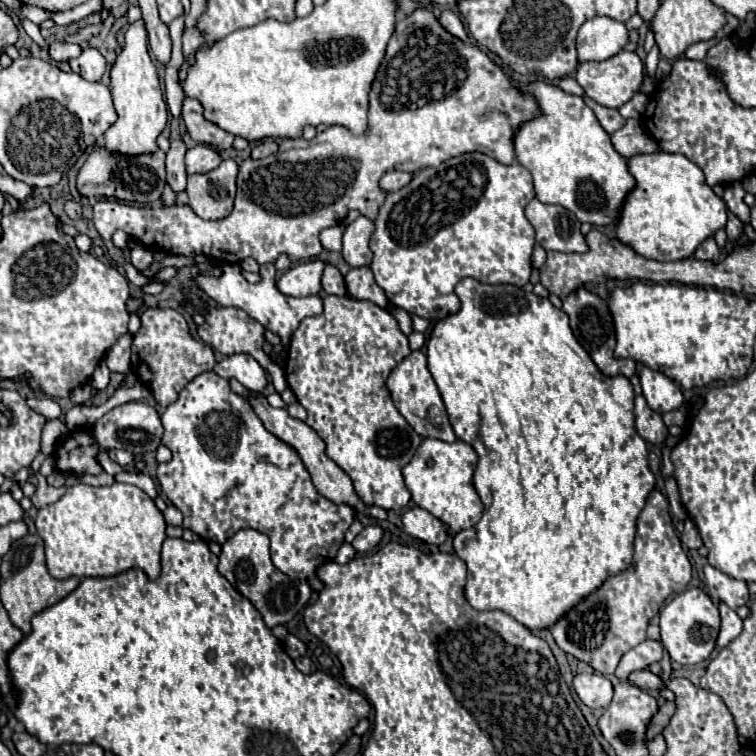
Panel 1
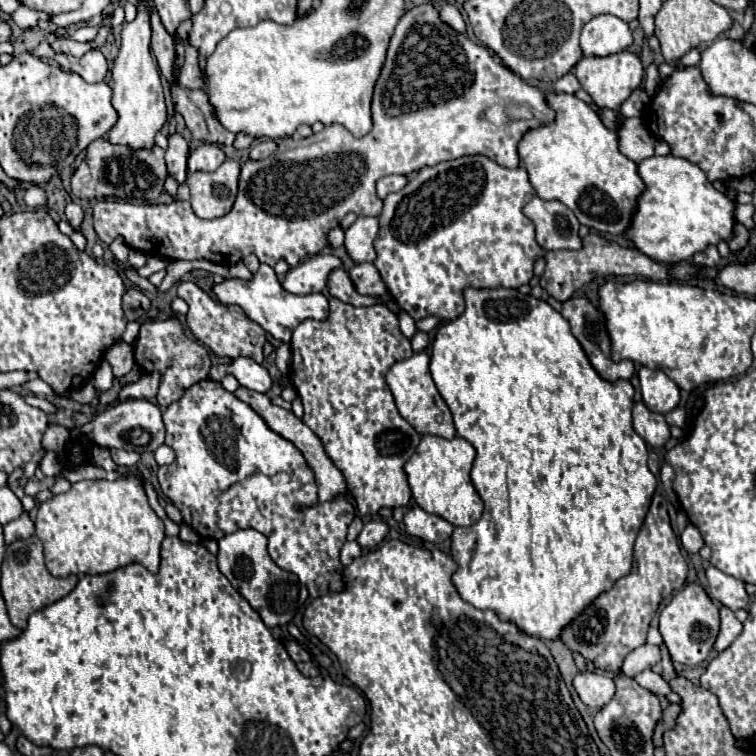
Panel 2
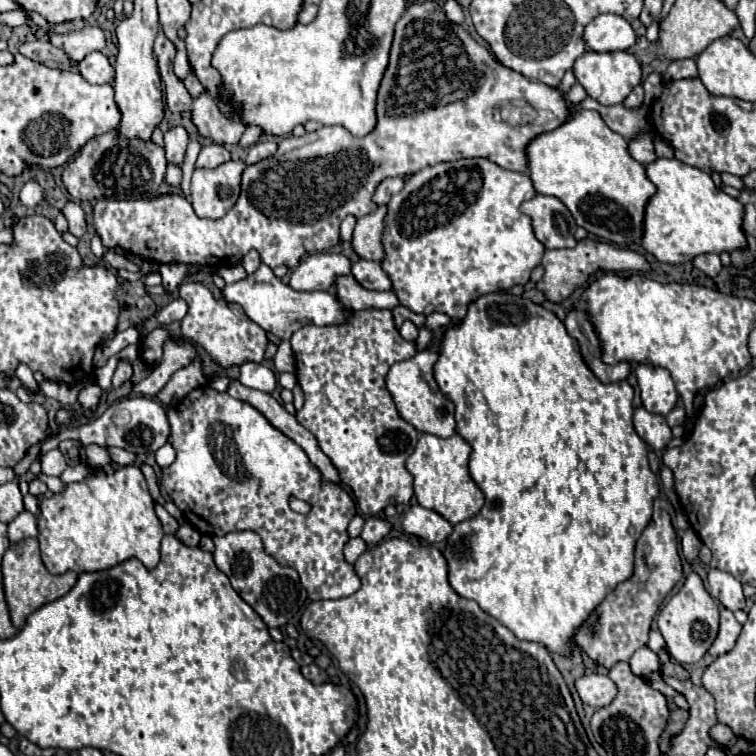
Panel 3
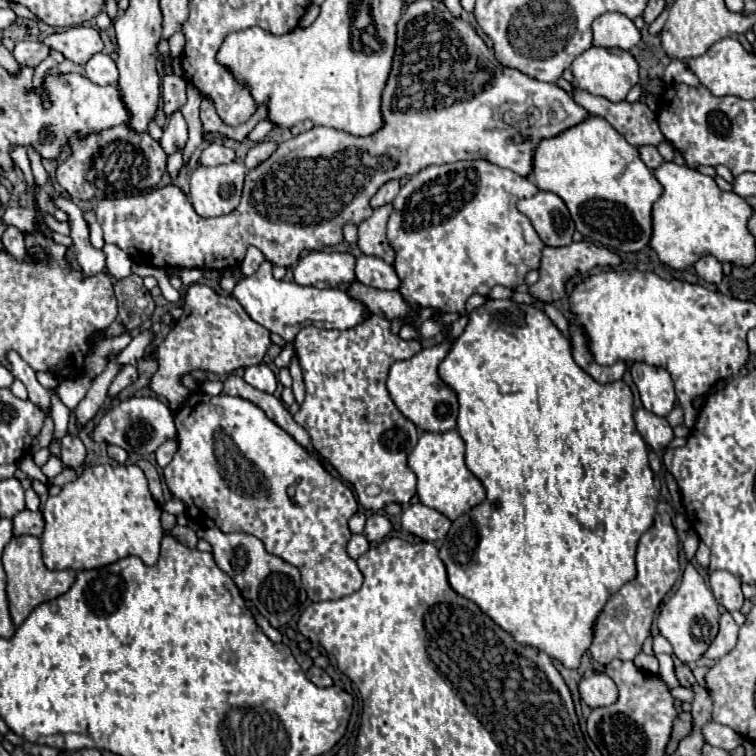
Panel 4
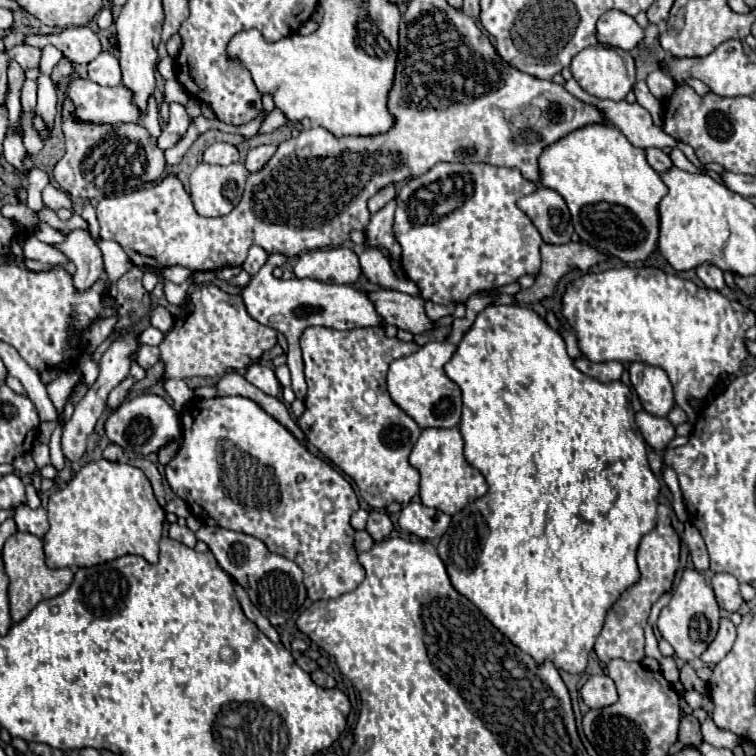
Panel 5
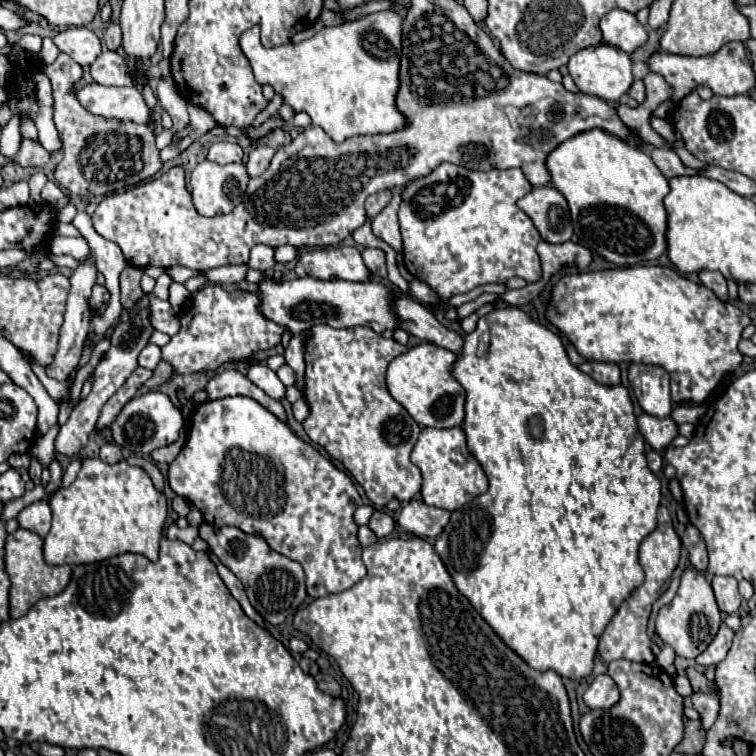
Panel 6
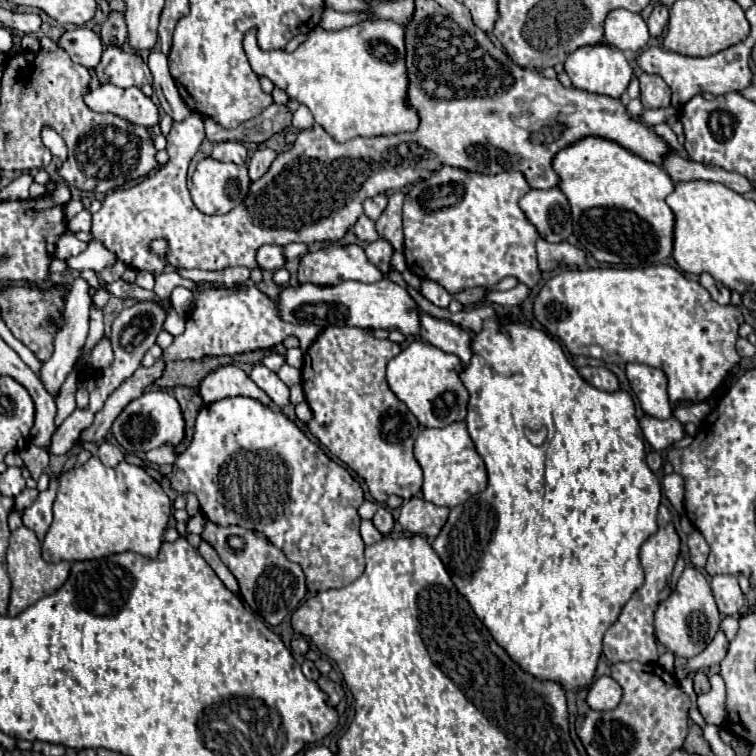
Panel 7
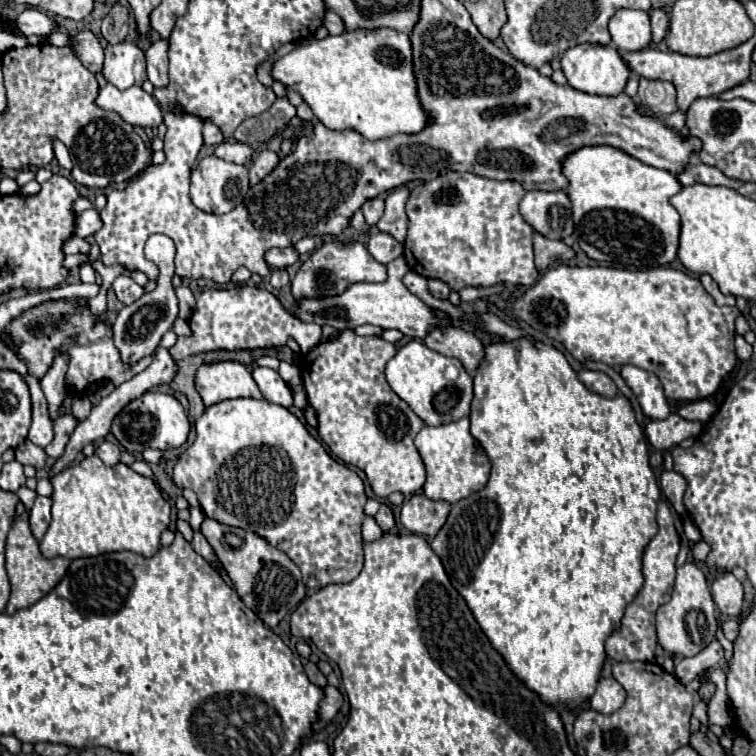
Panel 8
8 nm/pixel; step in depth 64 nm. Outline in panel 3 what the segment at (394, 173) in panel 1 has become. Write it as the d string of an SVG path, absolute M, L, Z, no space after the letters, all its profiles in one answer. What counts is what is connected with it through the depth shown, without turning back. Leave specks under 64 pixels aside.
M386 178L386 180L382 180L382 182L378 184L376 194L374 194L374 202L382 206L382 204L388 202L388 198L390 198L392 194L400 192L402 188L404 188L404 180L402 180L402 178Z

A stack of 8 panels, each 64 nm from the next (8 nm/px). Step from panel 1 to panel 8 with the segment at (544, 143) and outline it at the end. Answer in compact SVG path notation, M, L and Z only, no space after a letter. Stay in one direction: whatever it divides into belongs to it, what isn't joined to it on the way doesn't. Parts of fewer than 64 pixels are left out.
M584 146L576 152L564 156L562 172L568 178L566 194L572 202L572 220L574 220L574 238L588 258L598 262L610 262L620 266L650 268L658 264L670 264L676 258L678 234L680 234L680 216L674 206L668 204L670 196L680 192L680 182L668 170L658 170L640 162L638 158L618 150L614 146Z

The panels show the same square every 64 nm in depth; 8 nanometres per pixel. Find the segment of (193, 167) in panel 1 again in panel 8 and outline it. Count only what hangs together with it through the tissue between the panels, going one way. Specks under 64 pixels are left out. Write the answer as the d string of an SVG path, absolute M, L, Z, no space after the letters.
M226 140L222 144L216 146L214 154L226 162L234 162L234 164L250 164L250 156L252 156L252 148L248 144L236 142L236 140Z

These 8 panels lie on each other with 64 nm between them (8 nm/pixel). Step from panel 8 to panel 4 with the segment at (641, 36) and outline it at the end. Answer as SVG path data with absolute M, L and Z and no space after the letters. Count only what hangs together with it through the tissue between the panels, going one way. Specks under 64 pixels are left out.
M606 12L592 22L592 44L598 48L630 50L640 42L640 32L624 14Z

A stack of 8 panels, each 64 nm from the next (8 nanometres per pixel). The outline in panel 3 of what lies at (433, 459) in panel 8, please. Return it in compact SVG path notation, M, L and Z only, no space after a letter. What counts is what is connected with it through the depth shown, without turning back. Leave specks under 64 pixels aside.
M422 434L416 450L406 460L406 470L414 478L414 494L418 504L428 510L440 512L440 516L444 516L450 524L460 524L478 516L478 512L484 506L484 494L480 492L480 488L468 472L470 454L470 444L458 434L452 434L450 438Z

